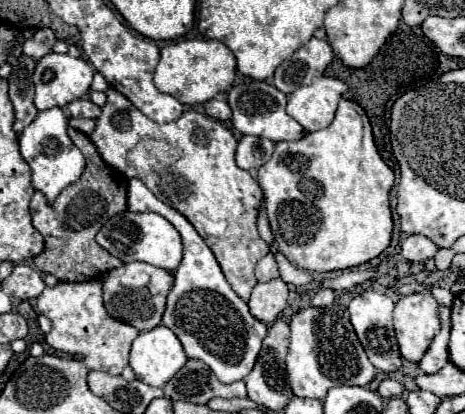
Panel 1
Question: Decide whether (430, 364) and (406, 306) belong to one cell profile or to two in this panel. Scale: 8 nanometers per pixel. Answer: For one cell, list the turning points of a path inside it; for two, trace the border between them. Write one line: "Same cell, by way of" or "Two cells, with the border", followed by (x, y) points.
Two cells, with the border (417, 364), (427, 352), (431, 341), (441, 330), (440, 305)

